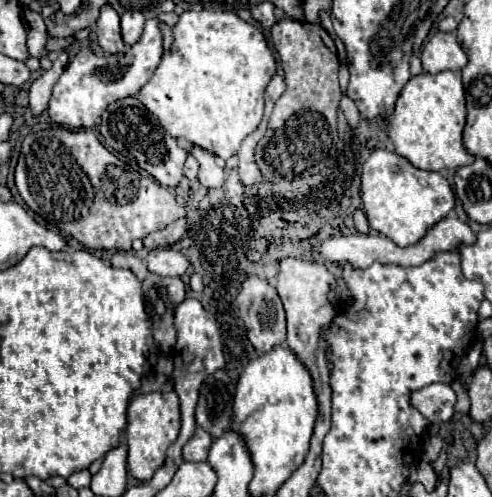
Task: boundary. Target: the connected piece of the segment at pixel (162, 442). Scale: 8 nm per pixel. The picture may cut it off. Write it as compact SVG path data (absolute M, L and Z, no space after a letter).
M140 393L132 397L128 405L128 425L126 425L126 445L128 445L128 471L138 481L150 481L154 471L162 467L166 459L166 449L178 439L180 431L180 405L178 395L170 393Z

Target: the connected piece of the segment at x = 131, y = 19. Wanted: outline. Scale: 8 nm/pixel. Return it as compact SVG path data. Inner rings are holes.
M126 11L120 17L120 29L122 29L122 41L126 45L134 45L140 35L142 35L142 27L144 27L144 15L140 11Z

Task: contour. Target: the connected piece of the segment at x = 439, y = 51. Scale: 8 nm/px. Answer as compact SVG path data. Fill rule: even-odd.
M438 31L422 49L422 67L426 73L460 71L468 59L454 33Z

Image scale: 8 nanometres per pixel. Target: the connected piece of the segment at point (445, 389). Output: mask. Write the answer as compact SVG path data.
M432 383L412 393L412 405L432 423L448 421L454 413L456 393L446 383Z

